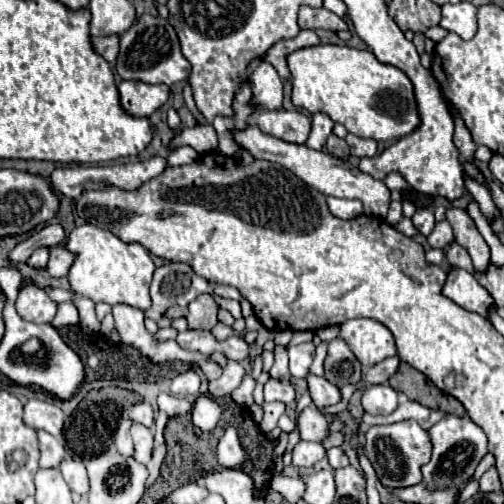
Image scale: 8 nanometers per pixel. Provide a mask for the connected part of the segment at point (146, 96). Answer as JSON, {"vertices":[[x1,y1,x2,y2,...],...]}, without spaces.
{"vertices":[[122,81,118,85,120,105,132,117,148,117,168,101,168,85,146,85,140,81]]}

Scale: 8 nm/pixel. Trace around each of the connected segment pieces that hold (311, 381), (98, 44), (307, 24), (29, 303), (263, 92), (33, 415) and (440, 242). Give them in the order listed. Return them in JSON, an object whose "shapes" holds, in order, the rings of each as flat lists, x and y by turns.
{"shapes":[[[308,373,306,383,308,383,310,395,312,395,312,401,314,401,316,407,326,407,326,405,338,403,338,399,340,399,338,387,332,385,332,383,328,383,324,377,318,377,314,373]],[[110,35,110,37,92,37,92,47,98,55,102,55,110,65,114,65,116,55,118,55,118,35]],[[302,7,298,11,298,25,300,29,328,29,328,31,344,31,348,29,346,21,338,17,336,13,328,9,312,9,312,7]],[[36,285,22,287,16,299,16,311,22,319,32,323,52,323,56,315,56,303]],[[260,63,250,77,252,105,260,105,260,111,282,109,282,81,276,69,268,63]],[[28,399,24,405,24,423,60,437,64,427,64,413,54,403,42,399]],[[448,221,436,223,434,229,432,229,432,233,428,235,428,245,430,245,430,247,444,249,444,247,448,247,452,241,454,241,454,235,452,235,452,227,450,227]]]}

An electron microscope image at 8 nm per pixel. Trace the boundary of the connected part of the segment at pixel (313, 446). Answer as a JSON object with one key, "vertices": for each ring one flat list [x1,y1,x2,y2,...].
{"vertices":[[300,441,292,451,292,463,294,467,312,467,326,455,326,449,320,443]]}

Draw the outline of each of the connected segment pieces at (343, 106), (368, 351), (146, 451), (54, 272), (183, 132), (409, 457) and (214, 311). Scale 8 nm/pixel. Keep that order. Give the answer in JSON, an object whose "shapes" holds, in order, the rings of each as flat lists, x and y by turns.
{"shapes":[[[320,43,290,53,286,63,292,75,292,103,312,115,326,113,358,137,390,141,420,125,410,79,398,67,380,63,372,51]],[[350,319,342,323,340,337,348,343,364,369,396,355,390,329,374,319]],[[136,423,136,429,130,429,132,433,132,439,134,439,134,457,138,461,148,461,152,457,152,441,154,441,154,435,148,427,142,427,140,423]],[[66,243,52,247,50,261,48,261,48,273,52,277,66,277,70,267,72,267,72,253,68,253]],[[208,123,208,125,196,125,190,129,180,129,174,133,174,137,170,139,170,151,190,145,198,155,206,155,206,153,214,153,218,147,218,137,216,137,216,129]],[[400,421,392,425,374,425,366,431,366,453,376,469,382,485,386,487,408,487,422,481,420,467,430,459,428,433,416,421]],[[200,295,188,305,188,321,192,329,212,329,218,323,218,305,210,295]]]}

